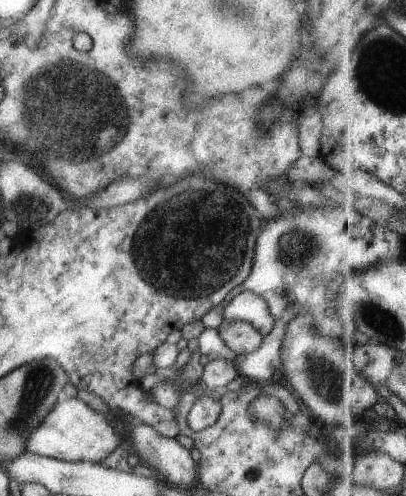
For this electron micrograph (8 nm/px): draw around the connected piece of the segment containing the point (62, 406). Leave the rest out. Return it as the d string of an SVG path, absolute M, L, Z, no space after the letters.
M62 395L40 426L28 436L26 450L34 454L62 461L100 463L123 440L123 434L115 428L106 416L94 412L80 398Z

